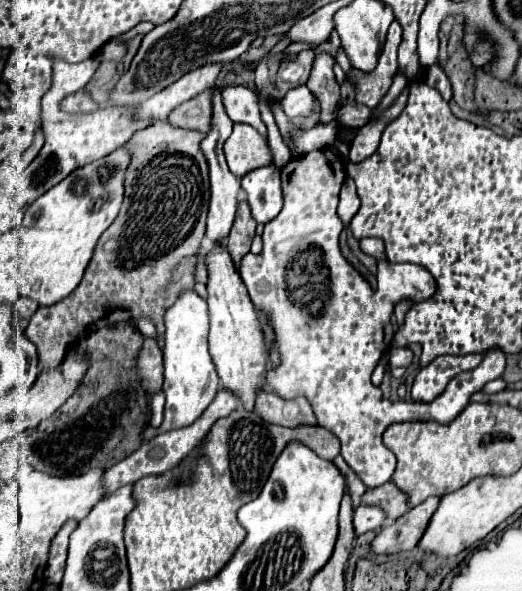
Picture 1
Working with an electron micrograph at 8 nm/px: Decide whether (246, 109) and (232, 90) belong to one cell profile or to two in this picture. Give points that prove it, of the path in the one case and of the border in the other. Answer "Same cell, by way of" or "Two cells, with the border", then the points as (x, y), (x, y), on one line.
Same cell, by way of (241, 102)

